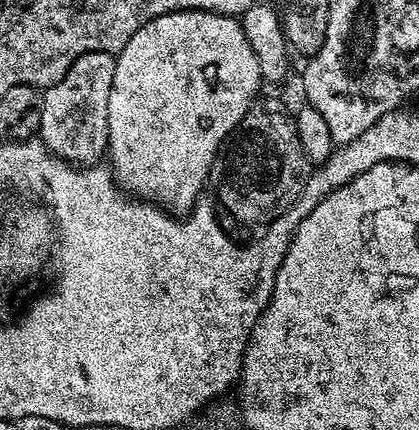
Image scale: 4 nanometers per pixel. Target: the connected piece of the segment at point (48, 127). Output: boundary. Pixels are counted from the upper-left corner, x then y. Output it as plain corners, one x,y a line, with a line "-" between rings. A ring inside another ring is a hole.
98,50
82,54
76,62
61,76
61,80
43,90
41,104
41,124
38,137
52,154
63,158
76,168
90,168
100,161
99,157
107,154
107,137
109,136
109,92
113,88
113,72
116,55

